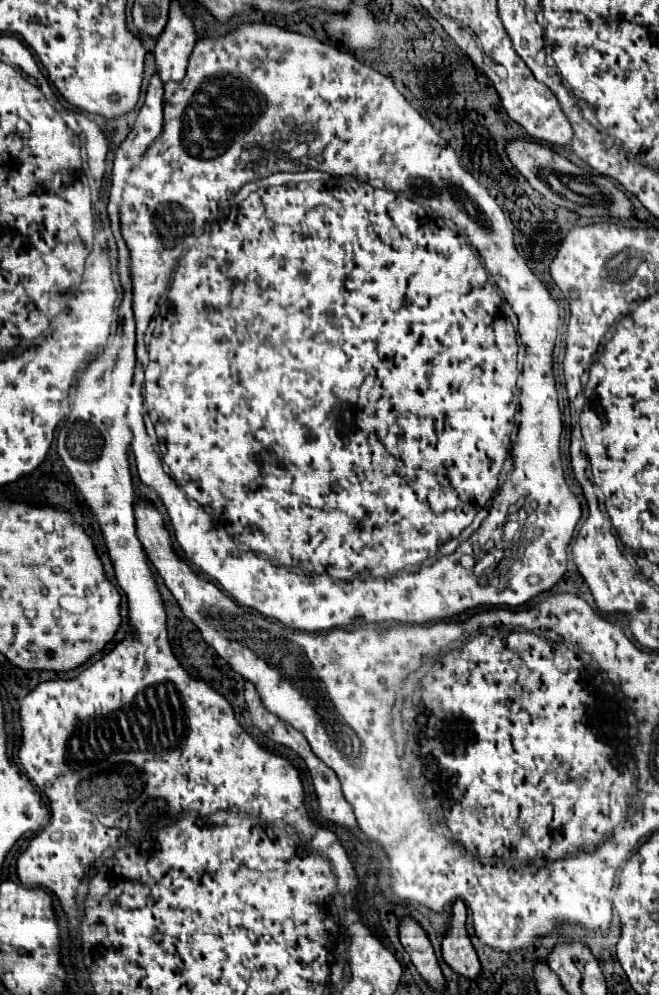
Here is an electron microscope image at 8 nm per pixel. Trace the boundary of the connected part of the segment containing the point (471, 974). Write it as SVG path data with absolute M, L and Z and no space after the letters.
M455 901L451 907L451 917L449 917L449 929L443 935L441 951L443 959L451 965L453 971L457 971L463 977L475 979L481 971L477 953L471 945L471 939L467 935L467 907L463 901Z

